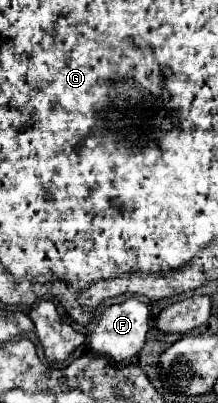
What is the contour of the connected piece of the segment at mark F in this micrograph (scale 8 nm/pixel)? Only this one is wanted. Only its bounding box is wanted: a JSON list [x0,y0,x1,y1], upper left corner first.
[87,297,149,363]

